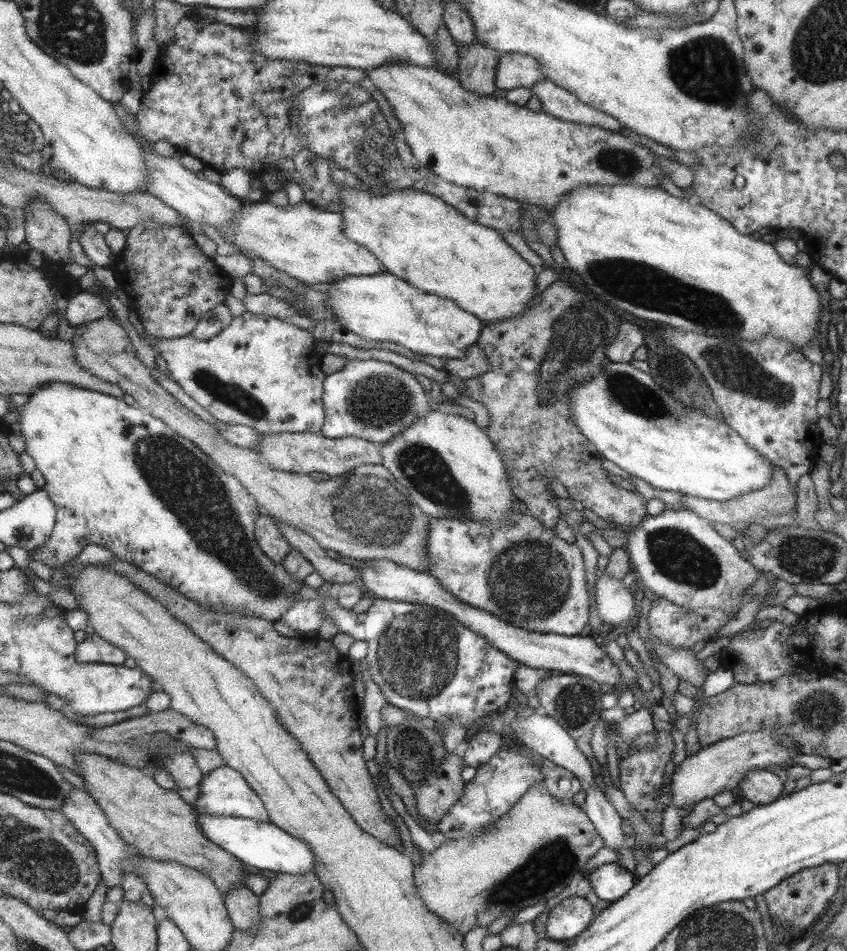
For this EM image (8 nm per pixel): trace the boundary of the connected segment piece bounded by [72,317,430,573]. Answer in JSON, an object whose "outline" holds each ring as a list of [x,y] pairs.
{"outline":[[[113,317],[87,322],[75,327],[76,333],[72,338],[77,363],[103,381],[110,382],[123,389],[124,394],[130,394],[136,405],[159,417],[167,427],[175,430],[179,435],[195,443],[203,449],[225,471],[235,475],[235,478],[247,489],[257,501],[259,508],[269,517],[294,526],[305,531],[323,550],[334,550],[339,555],[354,558],[355,560],[370,561],[385,559],[405,568],[414,569],[416,572],[426,570],[426,538],[429,532],[430,517],[422,512],[418,504],[411,500],[407,488],[400,486],[399,481],[379,464],[358,464],[349,474],[329,477],[325,481],[315,481],[309,475],[283,472],[279,469],[269,468],[268,464],[255,450],[233,445],[219,435],[211,423],[203,420],[190,408],[181,404],[163,385],[159,384],[139,358],[137,350],[127,336],[127,330],[118,324]]]}

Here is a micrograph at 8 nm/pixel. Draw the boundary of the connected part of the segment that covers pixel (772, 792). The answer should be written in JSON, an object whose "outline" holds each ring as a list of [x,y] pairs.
{"outline":[[[755,769],[743,776],[738,787],[743,801],[747,800],[757,807],[777,801],[781,796],[783,782],[767,769]]]}

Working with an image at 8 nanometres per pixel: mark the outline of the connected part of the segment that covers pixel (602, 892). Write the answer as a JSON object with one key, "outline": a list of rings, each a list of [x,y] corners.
{"outline":[[[604,863],[586,873],[585,877],[595,896],[605,902],[621,899],[636,881],[635,876],[618,863]]]}

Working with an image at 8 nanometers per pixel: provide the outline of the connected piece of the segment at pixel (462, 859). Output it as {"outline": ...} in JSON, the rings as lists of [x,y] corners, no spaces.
{"outline":[[[535,783],[531,785],[529,791],[527,791],[527,793],[522,796],[522,799],[517,801],[517,803],[511,807],[506,816],[501,817],[497,823],[489,825],[484,832],[479,832],[477,837],[455,840],[439,839],[436,843],[435,850],[429,853],[416,848],[407,837],[403,842],[403,846],[405,846],[405,854],[407,857],[409,857],[413,851],[418,852],[420,856],[421,865],[419,865],[419,867],[414,867],[414,884],[418,895],[420,896],[420,899],[423,900],[427,910],[430,910],[431,914],[435,914],[437,918],[444,920],[447,926],[451,926],[453,930],[463,934],[470,931],[471,928],[475,928],[475,926],[483,926],[486,928],[492,921],[499,918],[501,915],[505,915],[509,912],[511,912],[511,914],[513,914],[513,912],[517,913],[527,907],[533,906],[533,904],[539,904],[540,902],[546,901],[548,898],[557,896],[563,888],[567,887],[569,880],[573,878],[573,874],[575,874],[579,868],[581,868],[591,857],[593,857],[600,848],[604,848],[602,836],[599,836],[599,833],[583,812],[583,807],[577,807],[573,804],[573,802],[564,804],[564,802],[551,798],[544,783]]]}

